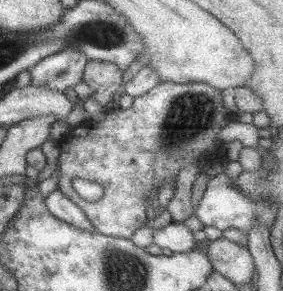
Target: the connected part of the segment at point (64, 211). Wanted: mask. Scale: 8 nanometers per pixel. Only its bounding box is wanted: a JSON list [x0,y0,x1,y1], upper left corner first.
[45,188,96,231]

